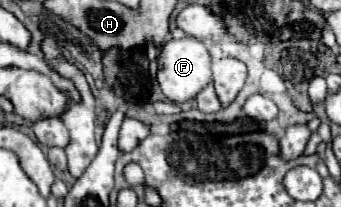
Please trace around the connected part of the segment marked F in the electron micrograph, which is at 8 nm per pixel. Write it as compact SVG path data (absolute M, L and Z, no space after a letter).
M195 37L169 39L165 43L165 47L161 49L161 53L159 53L157 65L159 65L159 71L157 71L159 85L165 93L165 97L175 101L175 103L183 103L183 101L189 101L189 99L197 97L197 93L211 83L211 57L209 57L209 51Z

